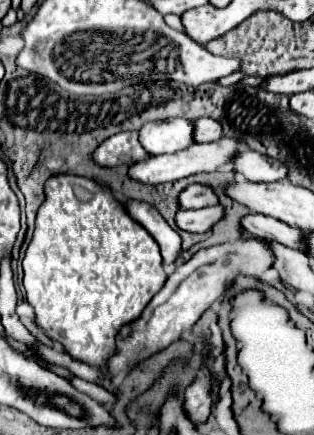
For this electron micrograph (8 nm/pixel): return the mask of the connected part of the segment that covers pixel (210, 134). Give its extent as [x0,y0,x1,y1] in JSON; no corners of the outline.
[193,118,221,142]

